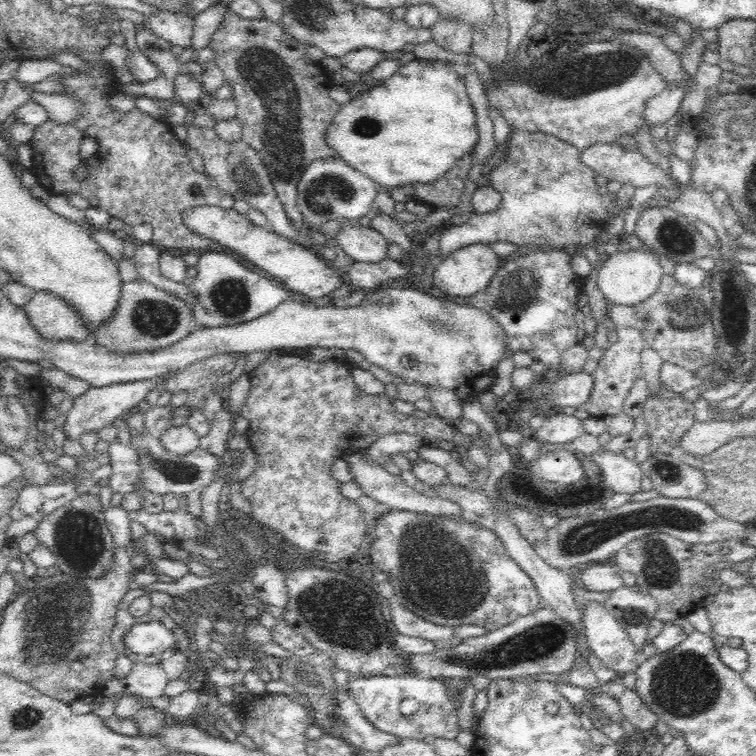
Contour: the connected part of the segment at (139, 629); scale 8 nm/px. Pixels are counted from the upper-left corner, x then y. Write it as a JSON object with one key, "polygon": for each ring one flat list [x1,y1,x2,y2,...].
{"polygon":[[160,621,135,622,124,635,123,642,128,652,134,652,141,658,160,655,176,644,173,632]]}

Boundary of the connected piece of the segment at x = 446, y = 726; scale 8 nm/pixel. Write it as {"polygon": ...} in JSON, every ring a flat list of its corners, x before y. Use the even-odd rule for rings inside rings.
{"polygon":[[401,673,396,676,360,677,350,679,347,689,370,724,398,738,423,740,427,736,434,736,434,738,455,739,459,733,457,717,459,698,453,695,453,692,448,691,441,679],[406,698,416,700,419,706,418,710,408,717,402,716,399,707]]}

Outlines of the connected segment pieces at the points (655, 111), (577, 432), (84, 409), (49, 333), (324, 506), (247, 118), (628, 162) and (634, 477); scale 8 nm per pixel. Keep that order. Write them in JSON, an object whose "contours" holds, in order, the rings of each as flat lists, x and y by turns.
{"contours":[[[668,83,664,92,645,103,645,124,666,124,680,108,687,90,679,84]],[[562,412,554,413,546,418,542,428,536,432,535,440,541,444,572,443,580,437,584,431,582,422,574,415,566,415]],[[169,372,160,374,156,378,148,380,138,380,127,383,109,384,101,387,90,387,84,394,77,396,74,403,66,415,66,422,62,432,67,440,79,441,88,432,98,432,110,426,116,419,129,416,131,412,137,410,139,402,144,402,146,396,154,388,161,391,163,384,170,378]],[[35,291,23,309,42,338,56,342,87,341,88,327,80,313,54,293]],[[270,355,257,369,251,370,249,373,250,392,247,400,241,408,241,419,249,422,247,427,244,427,244,431,250,441,250,447,256,453,258,459,256,468,251,476,248,476,241,482,240,492,244,495,244,498,252,506,251,517,254,517,258,523,266,525,274,530,276,533,280,533,280,537,284,540,288,548,298,546,302,552,307,552,308,556,311,556,318,564,331,565,337,564,339,561,347,560,358,550,364,549,365,534,368,530,365,514,359,508,356,500,348,500,344,498,339,492,339,487,342,483,337,482,331,477,331,465,337,460,344,460,344,456,348,456,350,452,360,452,362,450,368,450,370,444,376,442,378,438,382,436,388,436,388,434,410,434,428,441,446,441,453,442,453,438,457,432,453,424,440,419,435,414,429,414,427,418,417,419,416,416,399,413,396,411,396,407,392,405,390,400,385,394,372,395,362,392,354,382,352,378,351,368,345,363,345,366,339,364,336,360,333,362,310,362,308,359,302,360,302,357,296,358,296,355]],[[230,10,224,18,223,26,210,38,209,47,214,51,212,60,223,72,226,85,231,86,234,91,234,117,241,126,241,141,251,146,263,158,288,219,299,232,304,233,304,220,297,205,298,181,312,162,336,156,326,139,327,128,341,107,329,96,332,87,329,81,331,65,328,62,313,62,306,53,307,46,290,37,278,24,266,18,247,20]],[[600,143,592,146,587,146,585,149,579,150,580,160,589,166,596,175,600,174,608,180,616,180,616,182,628,183,635,189,640,186,656,185,658,188,679,188,682,186,683,190,687,188,670,178,662,169,660,169,656,162,652,163,647,157,644,157,640,151,630,150,624,148,617,143]],[[606,447,596,450,589,459,596,465,596,470,604,477,604,484,610,486,612,492,634,495,641,490,644,473,636,461,628,460,623,454,613,454]]]}

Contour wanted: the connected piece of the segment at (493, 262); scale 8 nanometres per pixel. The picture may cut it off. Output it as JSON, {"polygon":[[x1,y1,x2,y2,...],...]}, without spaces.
{"polygon":[[484,243,471,244,444,257,444,260,438,264,435,272,433,272,434,284,443,296,453,299,458,298,458,296,468,298,479,292,484,292,500,266,500,257,492,251,490,245]]}

